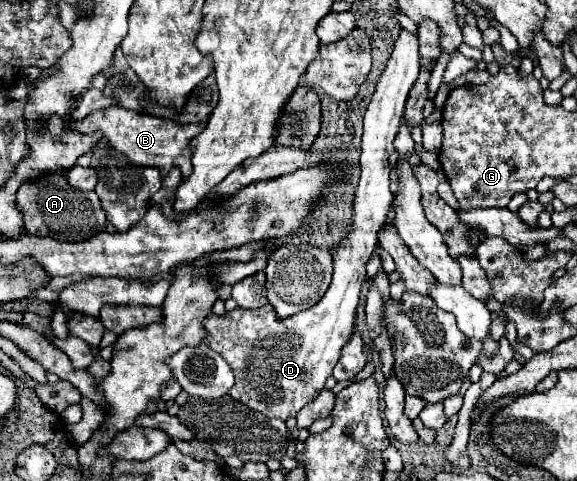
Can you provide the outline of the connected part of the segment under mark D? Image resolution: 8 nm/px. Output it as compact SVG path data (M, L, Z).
M401 31L393 53L389 57L387 67L383 69L383 75L377 83L375 95L365 111L365 131L363 131L363 145L361 145L361 159L359 159L359 167L361 167L361 177L355 189L355 199L353 199L353 223L351 229L347 231L347 235L343 237L343 241L335 247L333 253L333 281L329 291L325 293L325 297L305 309L299 311L287 319L281 319L273 307L263 305L259 309L233 309L227 311L225 315L207 315L205 317L205 343L217 351L233 369L235 373L235 385L231 387L229 395L241 403L245 403L247 407L251 407L253 411L261 413L261 415L269 415L269 419L281 419L287 421L289 417L295 417L299 413L301 407L305 407L307 403L311 403L319 391L325 385L325 379L331 377L335 363L341 357L341 349L343 345L351 339L353 335L353 325L355 325L355 311L359 305L359 295L361 295L361 287L363 281L367 277L365 271L365 263L369 261L371 253L375 251L377 245L377 231L385 225L387 213L391 209L393 203L393 193L389 189L389 173L391 173L391 165L389 165L389 157L391 153L395 153L393 147L393 139L399 131L399 125L403 121L403 109L405 109L405 101L407 101L407 93L413 87L415 79L419 73L419 45L417 45L417 35L409 33L409 31Z

